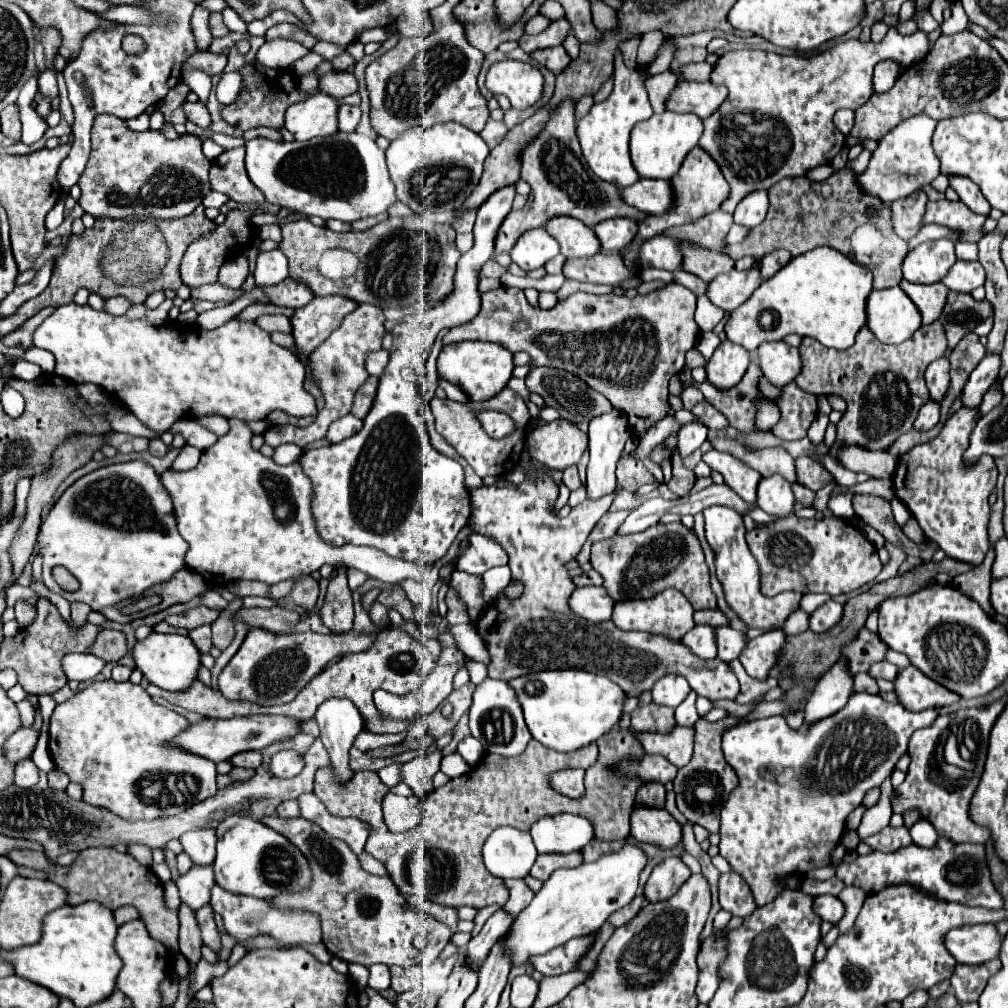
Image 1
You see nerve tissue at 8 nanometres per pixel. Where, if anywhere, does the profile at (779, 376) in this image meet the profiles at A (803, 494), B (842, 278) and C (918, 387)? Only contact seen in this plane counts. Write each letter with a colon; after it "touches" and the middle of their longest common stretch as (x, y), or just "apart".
A: apart
B: touches (767, 341)
C: touches (800, 362)

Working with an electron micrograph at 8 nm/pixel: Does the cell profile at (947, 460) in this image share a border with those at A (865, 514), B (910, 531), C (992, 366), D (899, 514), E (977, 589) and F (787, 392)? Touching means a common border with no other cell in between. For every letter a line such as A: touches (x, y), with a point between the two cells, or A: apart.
A: touches (934, 543)
B: touches (919, 526)
C: touches (969, 408)
D: touches (904, 505)
E: touches (984, 558)
F: apart

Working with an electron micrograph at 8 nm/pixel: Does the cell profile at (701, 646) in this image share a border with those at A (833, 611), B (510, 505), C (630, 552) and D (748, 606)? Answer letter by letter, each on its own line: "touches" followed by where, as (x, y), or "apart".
A: apart
B: touches (695, 653)
C: apart
D: apart

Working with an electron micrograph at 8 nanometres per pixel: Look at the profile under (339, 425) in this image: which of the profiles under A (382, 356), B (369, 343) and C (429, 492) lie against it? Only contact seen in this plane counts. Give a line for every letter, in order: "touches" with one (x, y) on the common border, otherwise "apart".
A: apart
B: touches (332, 422)
C: touches (351, 435)

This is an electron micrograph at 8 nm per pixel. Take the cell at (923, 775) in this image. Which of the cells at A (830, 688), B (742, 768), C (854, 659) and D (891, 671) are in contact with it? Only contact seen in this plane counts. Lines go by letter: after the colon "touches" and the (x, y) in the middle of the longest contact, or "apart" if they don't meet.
A: apart
B: touches (920, 728)
C: apart
D: apart

